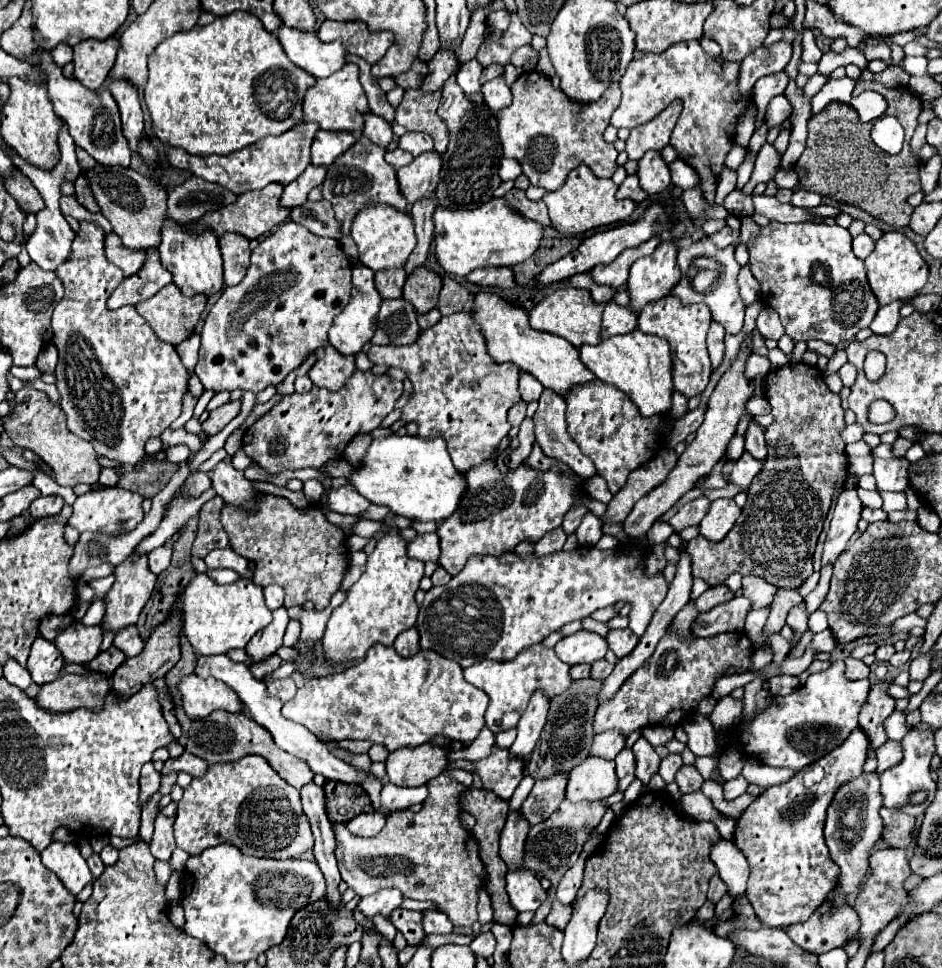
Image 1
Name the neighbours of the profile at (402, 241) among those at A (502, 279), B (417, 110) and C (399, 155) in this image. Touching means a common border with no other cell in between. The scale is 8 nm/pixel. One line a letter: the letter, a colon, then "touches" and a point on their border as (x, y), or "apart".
A: apart
B: apart
C: apart

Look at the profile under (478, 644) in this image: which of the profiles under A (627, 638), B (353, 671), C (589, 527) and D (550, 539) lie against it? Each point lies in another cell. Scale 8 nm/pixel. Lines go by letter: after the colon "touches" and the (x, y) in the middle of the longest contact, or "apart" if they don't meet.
A: touches (632, 631)
B: touches (443, 656)
C: touches (586, 544)
D: touches (547, 553)

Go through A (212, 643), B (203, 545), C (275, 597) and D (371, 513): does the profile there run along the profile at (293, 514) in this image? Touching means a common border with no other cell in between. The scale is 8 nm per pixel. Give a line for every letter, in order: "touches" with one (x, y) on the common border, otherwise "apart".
A: touches (256, 584)
B: touches (222, 525)
C: touches (280, 587)
D: apart

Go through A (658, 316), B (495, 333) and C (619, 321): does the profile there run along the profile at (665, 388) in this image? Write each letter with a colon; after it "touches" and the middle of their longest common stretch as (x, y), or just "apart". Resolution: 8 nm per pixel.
A: touches (668, 347)
B: touches (584, 364)
C: touches (620, 334)

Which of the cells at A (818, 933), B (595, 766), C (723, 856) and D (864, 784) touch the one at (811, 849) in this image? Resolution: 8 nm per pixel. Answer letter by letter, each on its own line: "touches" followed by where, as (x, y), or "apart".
A: touches (807, 919)
B: apart
C: touches (746, 861)
D: touches (823, 830)

